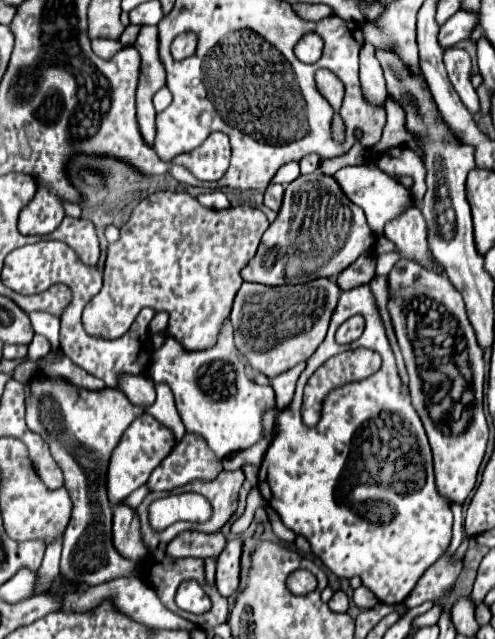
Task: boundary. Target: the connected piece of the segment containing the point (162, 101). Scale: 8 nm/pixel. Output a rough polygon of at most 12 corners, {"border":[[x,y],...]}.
{"border":[[163,86],[153,96],[153,106],[163,112],[171,104],[171,92]]}

